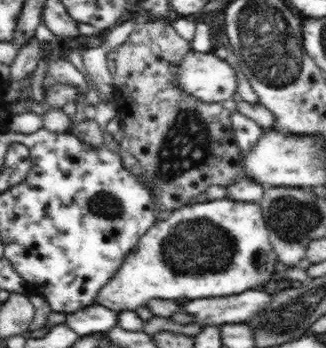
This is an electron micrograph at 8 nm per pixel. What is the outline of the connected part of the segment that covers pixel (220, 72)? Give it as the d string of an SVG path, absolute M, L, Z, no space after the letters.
M189 50L179 62L177 70L177 85L193 98L204 102L223 103L235 99L237 95L237 74L231 67L231 62L217 57L214 52L204 53Z

